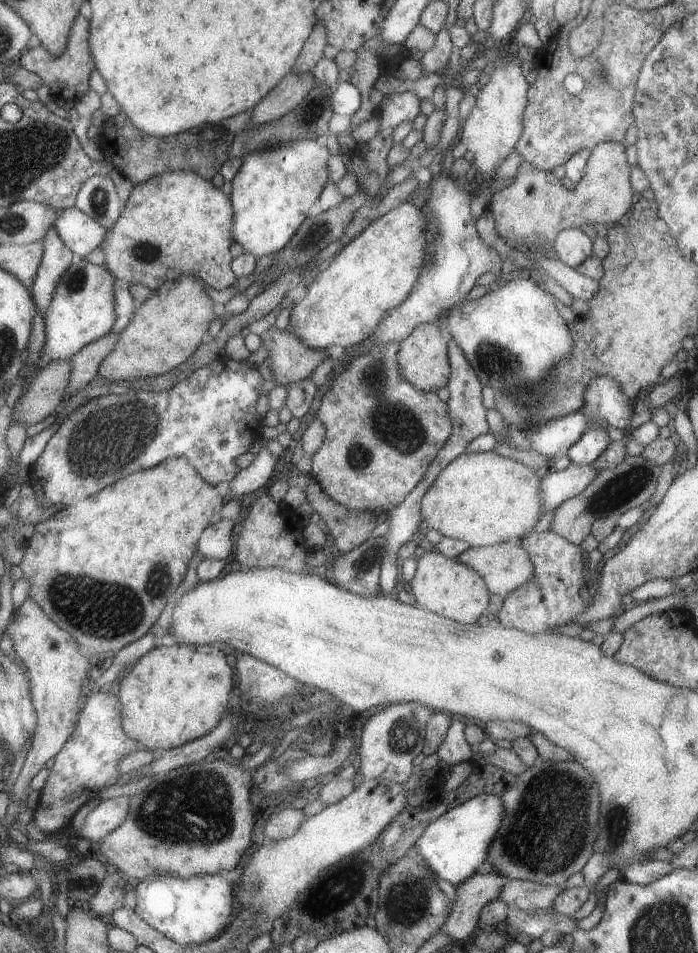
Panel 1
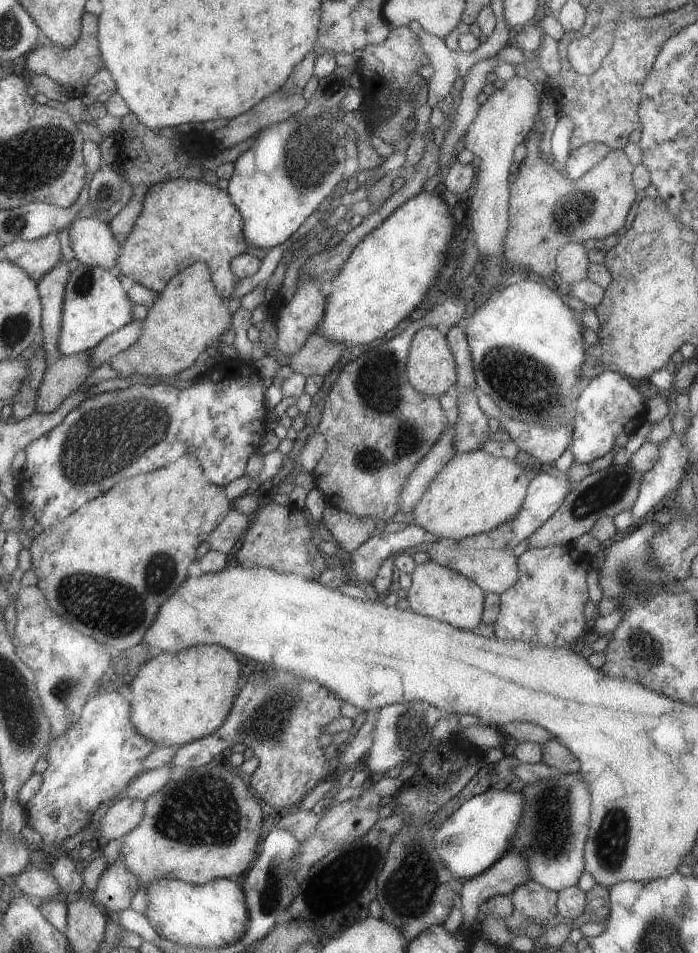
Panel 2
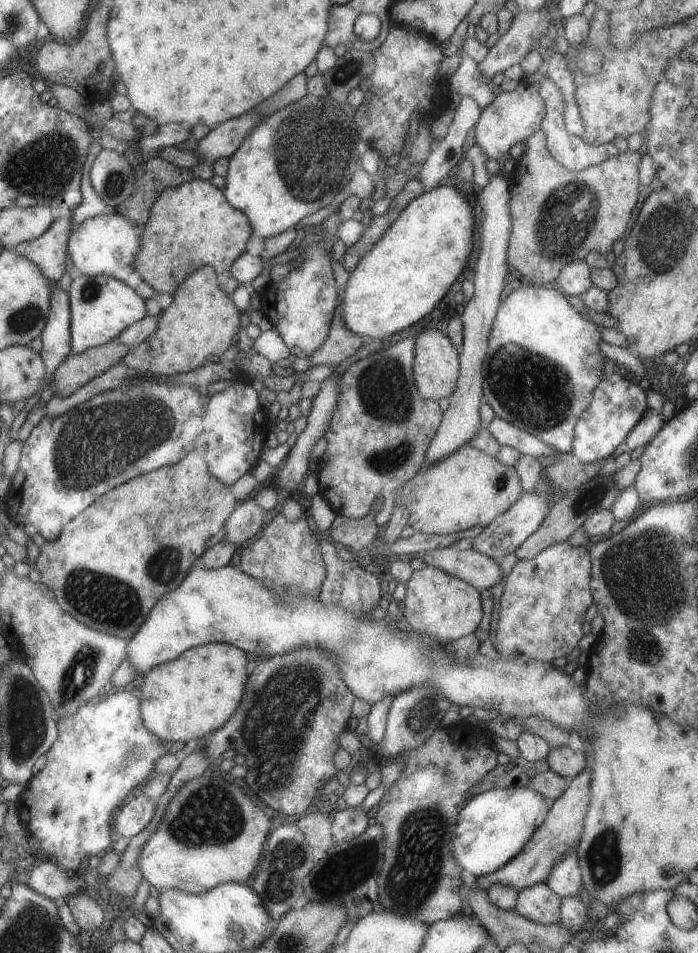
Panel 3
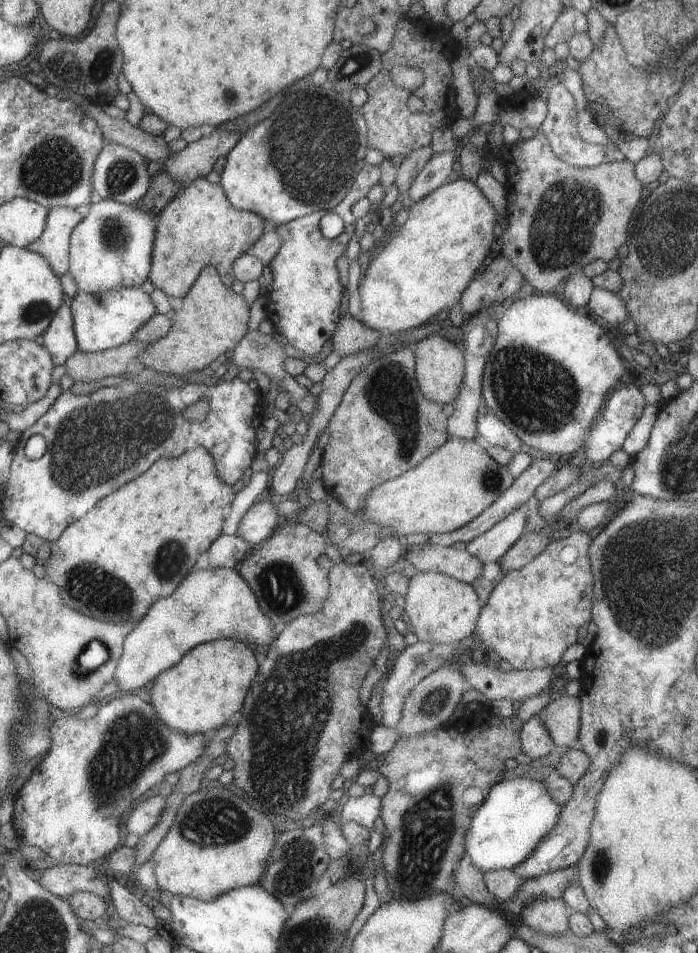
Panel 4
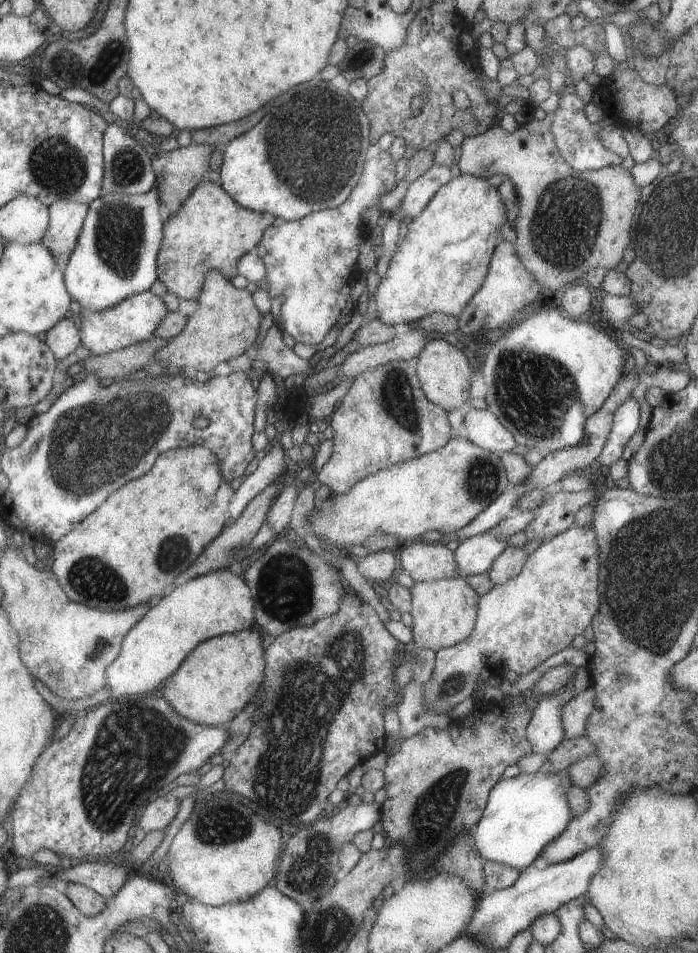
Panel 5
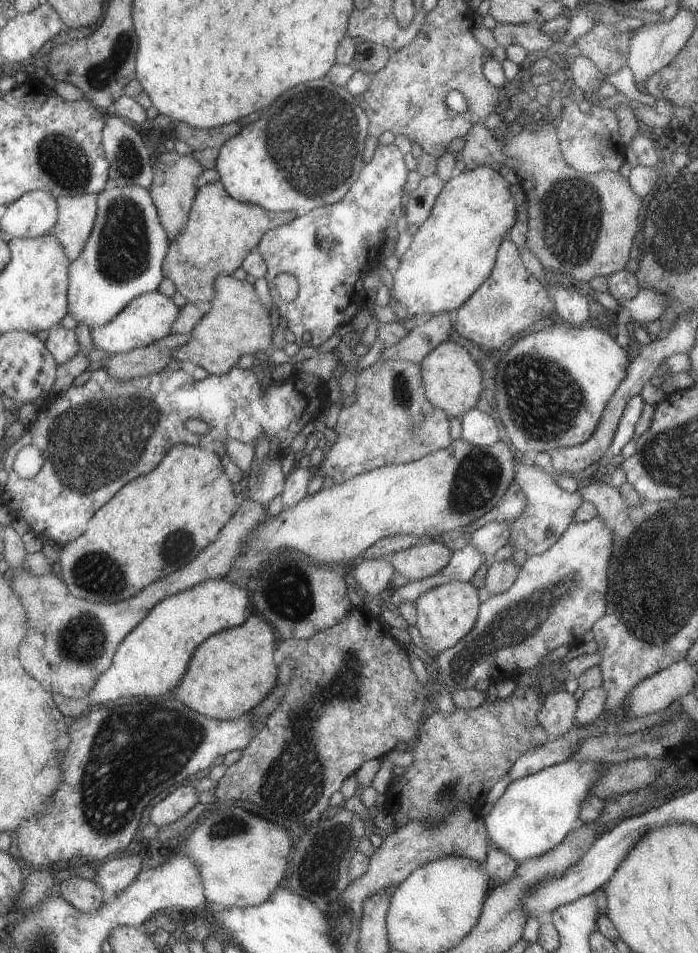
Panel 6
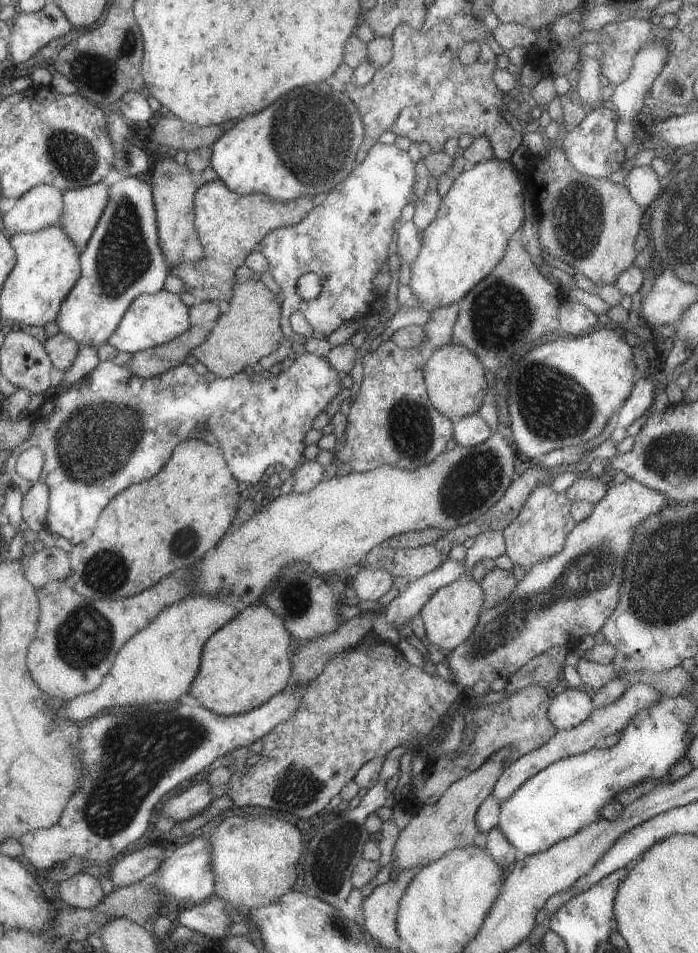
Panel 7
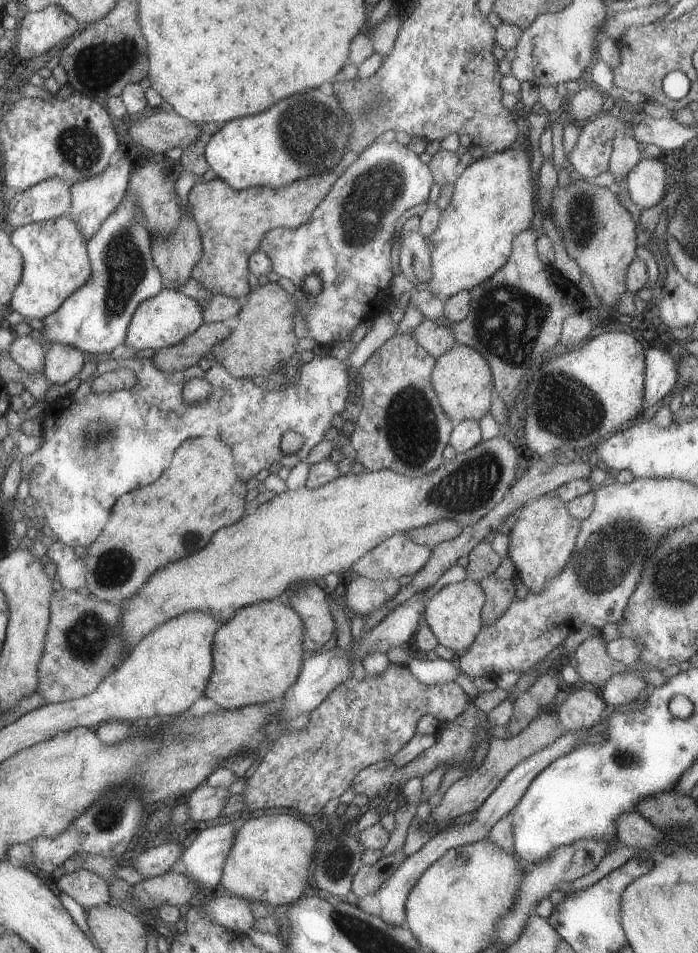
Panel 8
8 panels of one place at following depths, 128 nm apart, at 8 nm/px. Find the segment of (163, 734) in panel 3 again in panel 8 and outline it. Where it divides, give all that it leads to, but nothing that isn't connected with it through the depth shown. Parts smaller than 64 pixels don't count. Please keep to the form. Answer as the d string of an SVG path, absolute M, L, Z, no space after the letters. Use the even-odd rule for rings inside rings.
M269 600L239 608L213 635L213 670L204 696L222 710L273 703L295 684L304 654L303 622L290 605Z

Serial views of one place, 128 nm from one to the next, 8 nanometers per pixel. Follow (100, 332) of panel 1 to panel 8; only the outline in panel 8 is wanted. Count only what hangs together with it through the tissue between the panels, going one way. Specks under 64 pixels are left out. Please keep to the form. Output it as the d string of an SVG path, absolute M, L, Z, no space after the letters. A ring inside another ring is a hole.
M161 289L155 296L143 300L133 312L127 327L124 344L133 350L156 350L181 343L189 334L193 334L203 320L203 306L197 300L187 297L175 289Z

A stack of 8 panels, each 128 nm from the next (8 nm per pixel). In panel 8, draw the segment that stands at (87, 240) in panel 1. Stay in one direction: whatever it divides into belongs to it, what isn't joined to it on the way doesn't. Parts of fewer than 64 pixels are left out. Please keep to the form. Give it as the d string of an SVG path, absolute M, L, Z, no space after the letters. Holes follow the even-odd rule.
M125 191L120 201L115 210L105 218L101 228L87 241L87 258L91 264L89 280L73 294L67 296L55 312L51 312L41 320L42 328L39 332L44 342L66 344L84 354L109 353L115 346L124 343L127 327L137 306L163 289L161 274L153 264L150 249L152 240L149 240L147 228L133 220L137 198L131 192Z

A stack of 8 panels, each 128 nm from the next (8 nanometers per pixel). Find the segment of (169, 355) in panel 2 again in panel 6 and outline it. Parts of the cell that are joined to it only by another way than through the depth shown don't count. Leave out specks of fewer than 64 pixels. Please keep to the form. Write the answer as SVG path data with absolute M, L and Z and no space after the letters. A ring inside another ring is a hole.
M231 275L215 276L213 280L213 300L211 308L197 322L197 326L190 332L189 340L171 350L171 357L175 360L189 360L201 366L209 375L225 374L229 372L237 360L245 354L254 355L262 352L268 361L274 359L271 345L272 330L269 315L264 305L260 303L253 288L253 284L245 280L238 280Z

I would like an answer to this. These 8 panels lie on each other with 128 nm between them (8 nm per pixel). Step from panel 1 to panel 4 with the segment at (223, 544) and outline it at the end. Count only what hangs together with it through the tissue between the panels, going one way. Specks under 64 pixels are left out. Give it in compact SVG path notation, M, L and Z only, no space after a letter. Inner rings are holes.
M271 498L259 499L239 520L236 535L255 546L275 532L279 516Z

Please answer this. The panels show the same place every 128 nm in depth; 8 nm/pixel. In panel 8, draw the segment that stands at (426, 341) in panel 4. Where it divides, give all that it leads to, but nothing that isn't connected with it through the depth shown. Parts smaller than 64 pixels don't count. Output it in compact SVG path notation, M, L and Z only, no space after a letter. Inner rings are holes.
M455 345L455 348L451 348L445 354L435 358L435 366L433 366L430 376L431 386L437 394L437 400L452 426L465 419L478 422L489 413L491 392L494 392L493 380L489 364L477 350L465 345Z

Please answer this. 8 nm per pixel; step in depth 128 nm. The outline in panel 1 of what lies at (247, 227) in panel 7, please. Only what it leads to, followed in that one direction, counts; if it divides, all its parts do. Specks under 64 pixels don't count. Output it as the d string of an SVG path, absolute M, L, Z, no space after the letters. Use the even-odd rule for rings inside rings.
M182 170L153 176L132 187L119 218L105 231L99 246L104 254L104 267L118 283L126 281L131 286L139 284L156 292L165 281L174 281L181 274L193 274L214 290L227 288L235 282L236 276L230 269L233 258L229 252L233 242L233 212L230 198L221 189L215 188L210 180L205 180L198 174Z

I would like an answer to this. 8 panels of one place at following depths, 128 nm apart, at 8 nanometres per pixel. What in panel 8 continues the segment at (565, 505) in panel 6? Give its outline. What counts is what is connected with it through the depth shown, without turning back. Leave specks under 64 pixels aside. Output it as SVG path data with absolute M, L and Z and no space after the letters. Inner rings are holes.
M541 495L534 501L528 501L519 510L519 516L511 532L507 534L509 538L507 556L515 565L516 575L528 592L539 594L545 582L565 568L575 548L575 539L579 534L580 526L580 521L567 512L565 503L556 496L549 498Z

